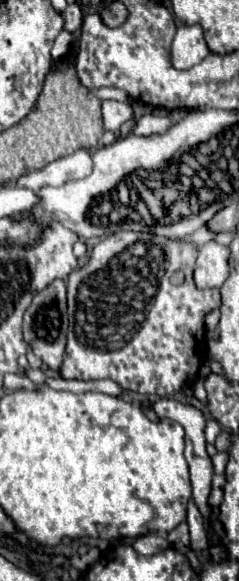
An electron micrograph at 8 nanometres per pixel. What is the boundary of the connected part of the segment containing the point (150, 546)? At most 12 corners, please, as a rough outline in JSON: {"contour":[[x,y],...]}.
{"contour":[[158,534],[134,540],[138,554],[152,556],[168,548],[168,540]]}

